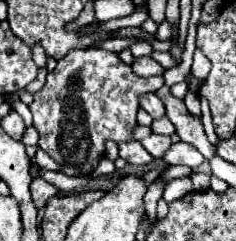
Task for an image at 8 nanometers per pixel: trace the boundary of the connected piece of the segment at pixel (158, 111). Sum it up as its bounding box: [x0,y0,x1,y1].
[139,94,165,118]

